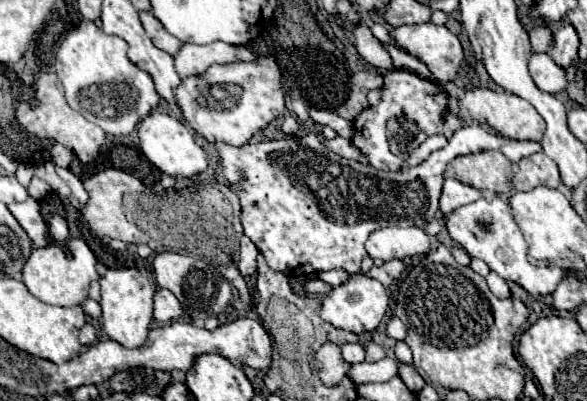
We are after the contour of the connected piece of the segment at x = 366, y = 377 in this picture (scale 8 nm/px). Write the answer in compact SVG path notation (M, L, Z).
M388 357L377 362L362 362L353 364L349 370L349 378L355 384L371 384L371 382L386 382L396 376L396 371L388 371Z

